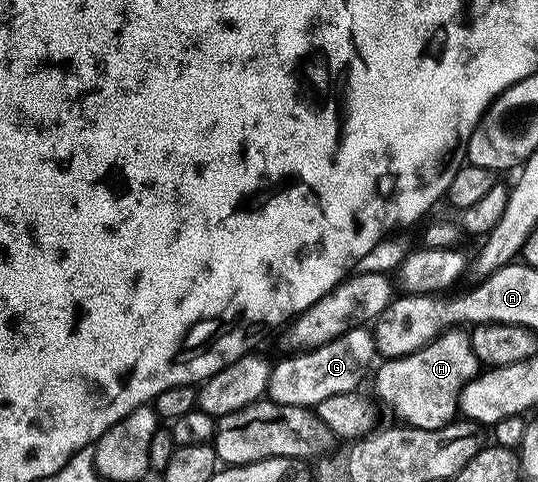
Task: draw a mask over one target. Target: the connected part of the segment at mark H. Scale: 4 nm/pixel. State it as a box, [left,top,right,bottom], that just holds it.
[374,329,481,429]

